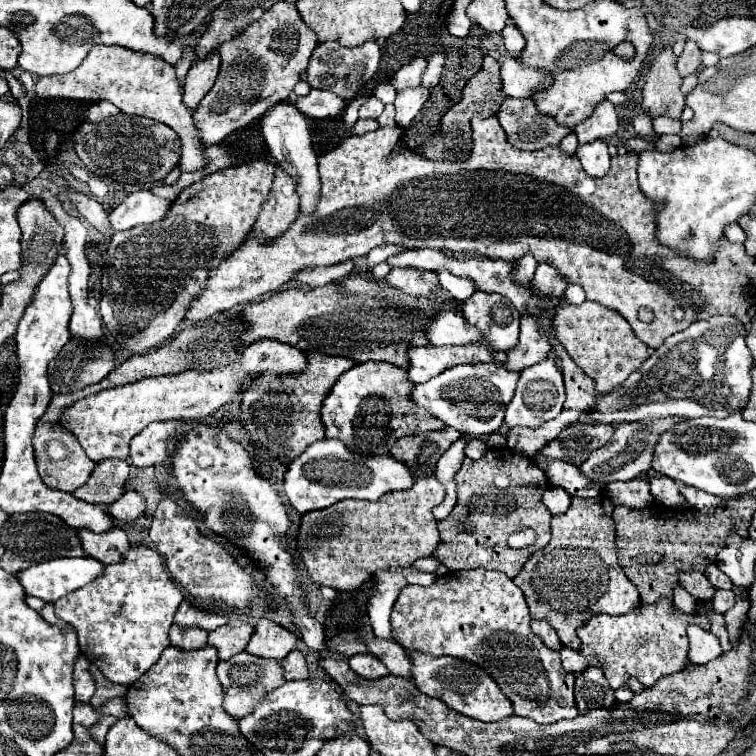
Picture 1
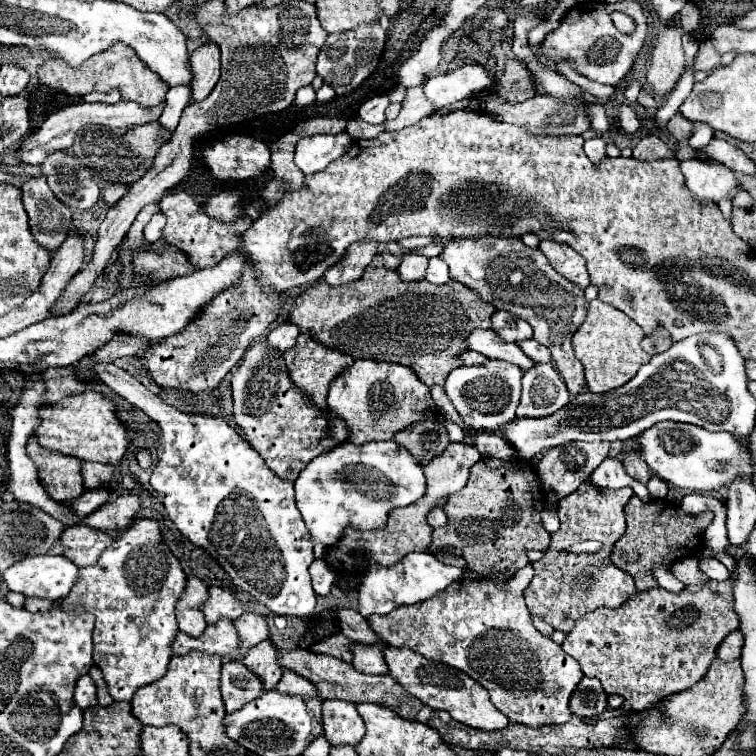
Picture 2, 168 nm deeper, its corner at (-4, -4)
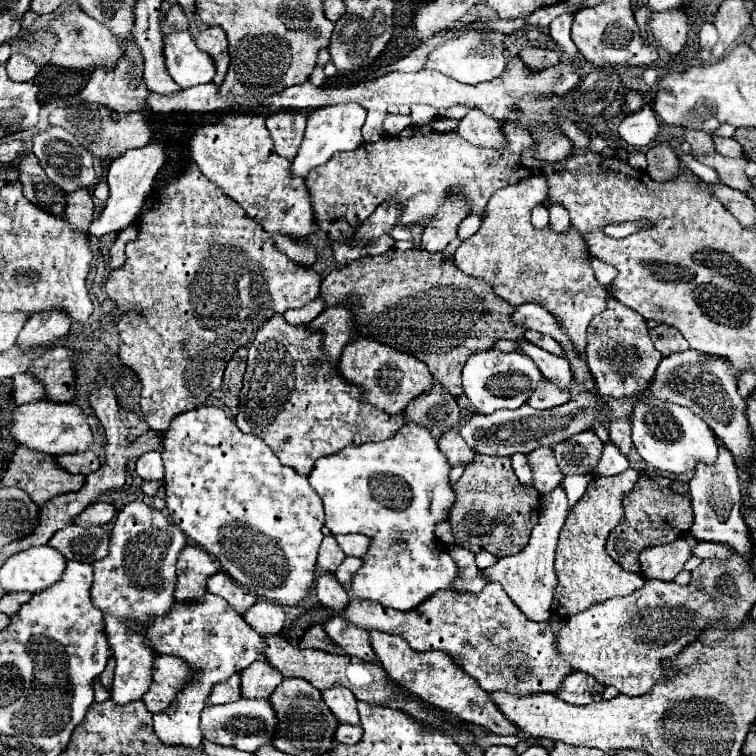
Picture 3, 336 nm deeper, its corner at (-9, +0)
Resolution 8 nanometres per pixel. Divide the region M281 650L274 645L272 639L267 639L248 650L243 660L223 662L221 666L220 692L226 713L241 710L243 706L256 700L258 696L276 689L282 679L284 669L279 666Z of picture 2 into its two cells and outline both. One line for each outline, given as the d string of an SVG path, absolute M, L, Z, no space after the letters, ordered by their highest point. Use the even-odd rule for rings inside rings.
M267 639L248 650L241 662L253 670L262 679L263 690L276 689L278 681L282 679L284 669L279 666L281 650L274 645L272 639Z
M239 660L223 662L220 692L226 713L241 710L243 706L265 693L262 679Z

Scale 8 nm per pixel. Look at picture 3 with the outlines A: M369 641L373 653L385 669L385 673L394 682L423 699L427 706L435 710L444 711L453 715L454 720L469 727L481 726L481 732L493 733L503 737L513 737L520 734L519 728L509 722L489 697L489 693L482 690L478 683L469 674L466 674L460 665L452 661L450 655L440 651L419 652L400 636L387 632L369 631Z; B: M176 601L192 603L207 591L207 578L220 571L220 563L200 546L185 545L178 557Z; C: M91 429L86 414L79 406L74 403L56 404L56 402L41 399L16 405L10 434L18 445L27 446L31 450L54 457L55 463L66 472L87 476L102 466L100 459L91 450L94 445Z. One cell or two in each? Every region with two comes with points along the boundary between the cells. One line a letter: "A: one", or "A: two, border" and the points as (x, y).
A: one
B: one
C: two, border (90, 449), (87, 448), (79, 452), (58, 453), (53, 456)

